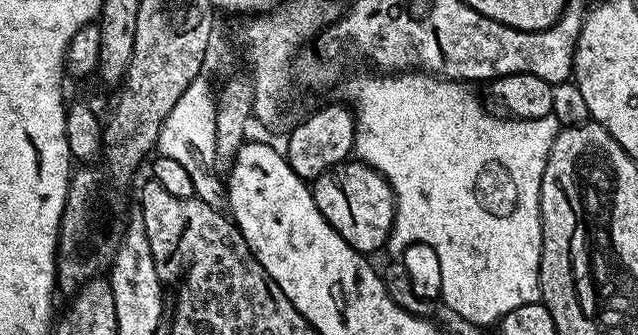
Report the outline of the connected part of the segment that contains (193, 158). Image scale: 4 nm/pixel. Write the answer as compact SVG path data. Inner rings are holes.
M200 78L189 82L185 94L177 98L177 106L169 110L169 118L159 131L159 143L157 152L160 156L175 158L180 166L189 170L189 178L193 178L193 190L195 196L212 205L222 205L223 188L215 177L217 169L217 114L216 114L216 93L211 93L211 84L206 78Z

